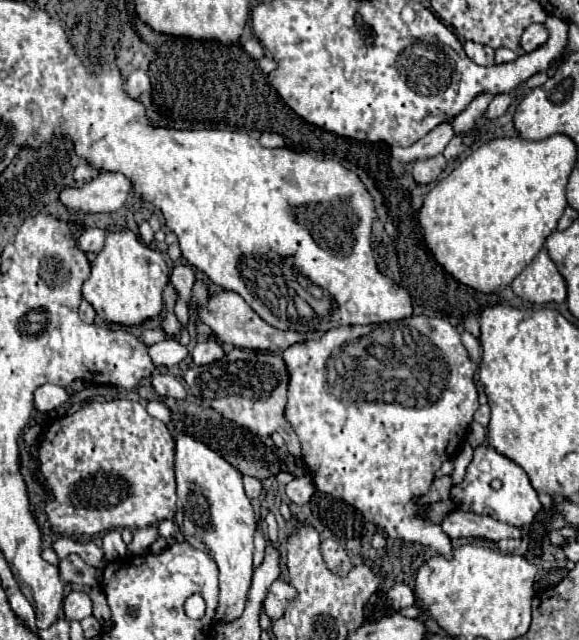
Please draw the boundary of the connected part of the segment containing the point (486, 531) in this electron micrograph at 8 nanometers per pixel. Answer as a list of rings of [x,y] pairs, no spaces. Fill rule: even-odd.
[[[455,509],[441,523],[443,531],[451,539],[489,539],[499,541],[505,537],[521,537],[521,527],[511,527],[507,523],[495,521],[489,515],[477,515],[471,511]]]

